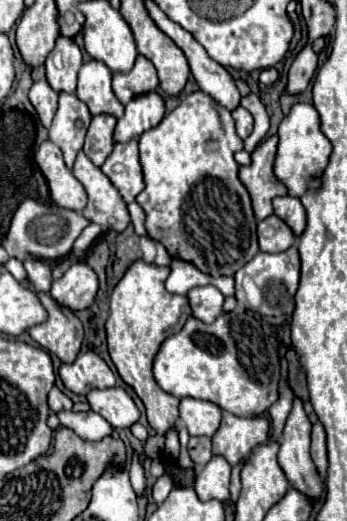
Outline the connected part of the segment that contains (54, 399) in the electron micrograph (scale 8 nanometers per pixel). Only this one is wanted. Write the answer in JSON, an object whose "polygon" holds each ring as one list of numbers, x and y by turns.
{"polygon":[[53,386,51,392,49,392,49,408,51,408,51,412,57,414,61,410,71,410,71,406,73,406,73,402,57,386]]}

